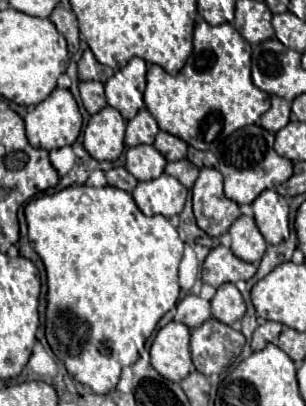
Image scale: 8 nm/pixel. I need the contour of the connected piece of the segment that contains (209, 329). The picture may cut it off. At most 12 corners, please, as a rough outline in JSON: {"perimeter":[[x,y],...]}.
{"perimeter":[[208,319],[190,331],[194,367],[222,373],[244,347],[242,333]]}

